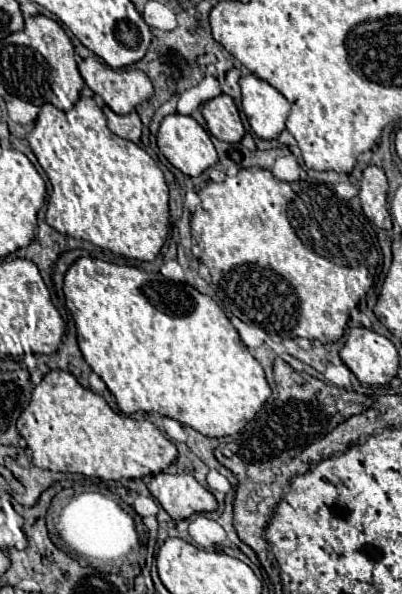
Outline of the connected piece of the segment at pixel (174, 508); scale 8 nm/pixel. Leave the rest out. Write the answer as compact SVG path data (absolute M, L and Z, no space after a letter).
M157 474L149 482L149 492L173 520L185 520L197 512L213 512L215 496L191 474Z

